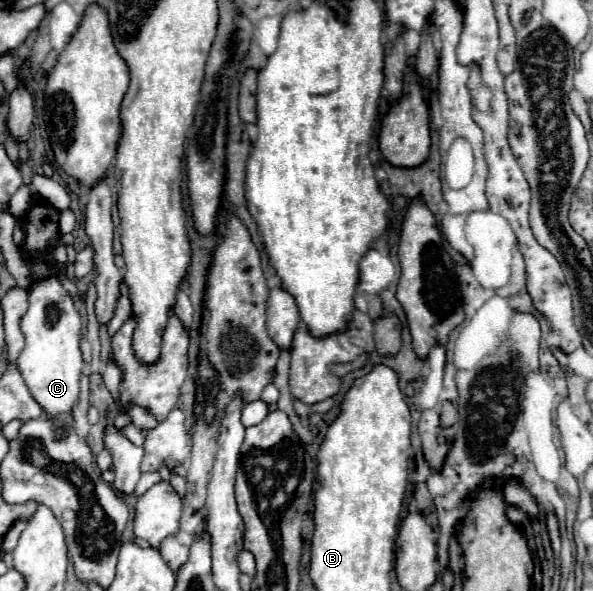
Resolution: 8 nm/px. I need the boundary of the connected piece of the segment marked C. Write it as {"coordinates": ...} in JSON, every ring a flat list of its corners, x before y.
{"coordinates":[[54,263,60,271,58,277,42,279,30,285,28,301,30,307,22,317,22,333,26,337,26,347,18,357,20,373,36,399,44,409,48,419,64,423,72,417,72,409,78,403,80,375,82,375,82,353,80,353,80,313,74,307,72,297,62,289,62,277,66,275,66,265]]}

